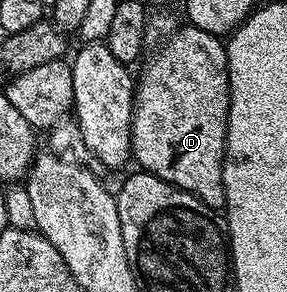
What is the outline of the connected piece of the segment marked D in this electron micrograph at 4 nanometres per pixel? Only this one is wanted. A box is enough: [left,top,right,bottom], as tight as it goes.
[130,24,230,211]

